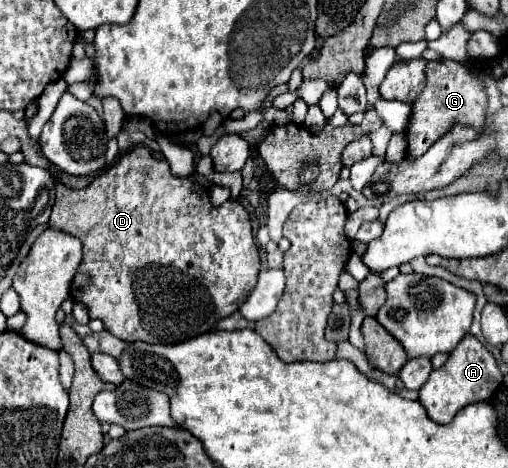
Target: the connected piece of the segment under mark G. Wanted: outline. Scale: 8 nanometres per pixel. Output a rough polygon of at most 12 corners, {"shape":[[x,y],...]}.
{"shape":[[427,62],[405,128],[419,158],[457,122],[485,126],[489,98],[465,66]]}

